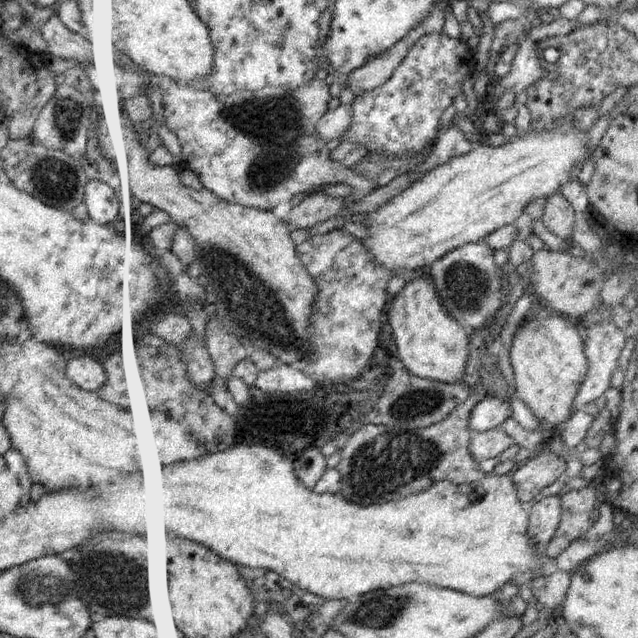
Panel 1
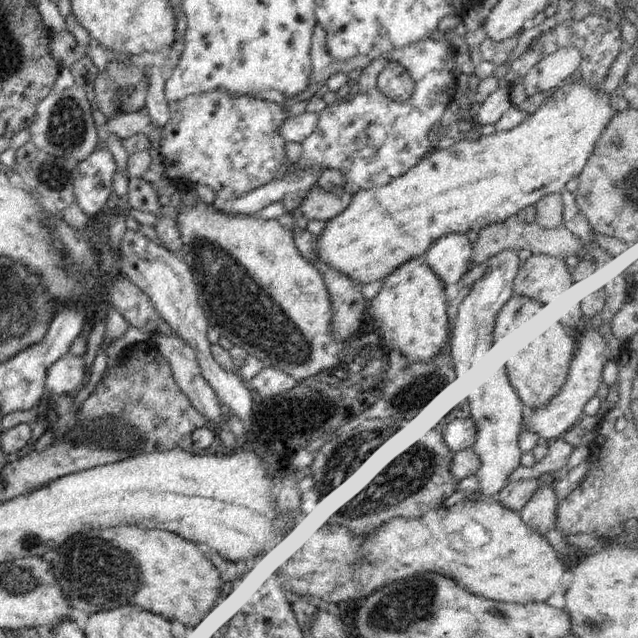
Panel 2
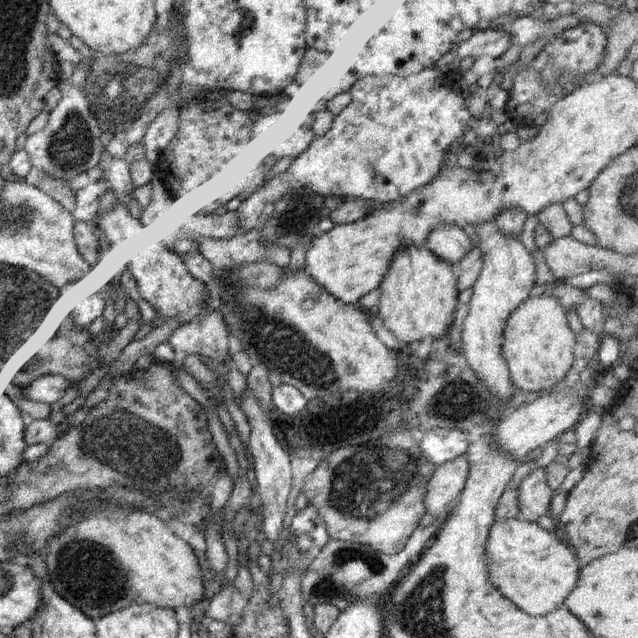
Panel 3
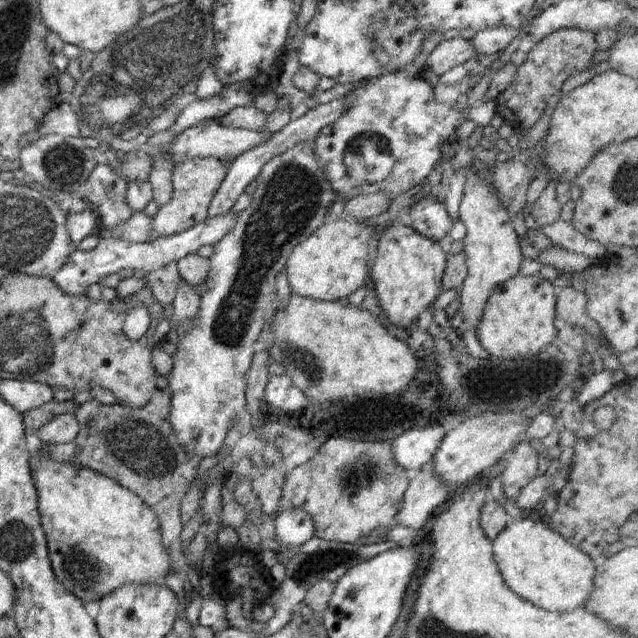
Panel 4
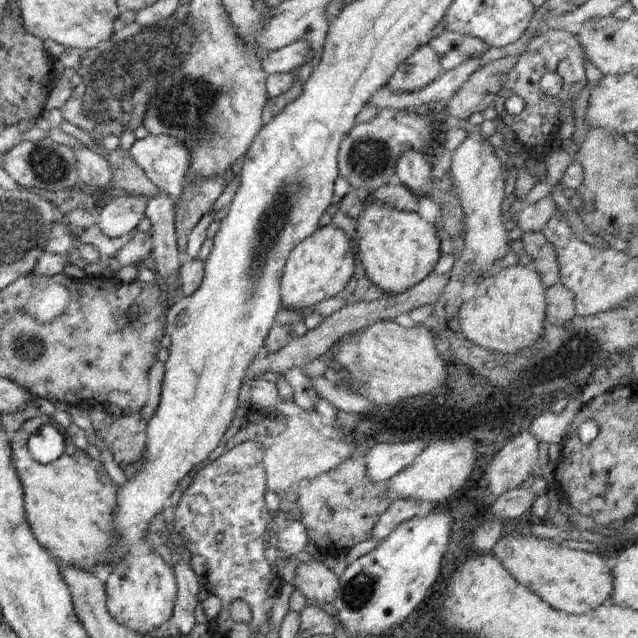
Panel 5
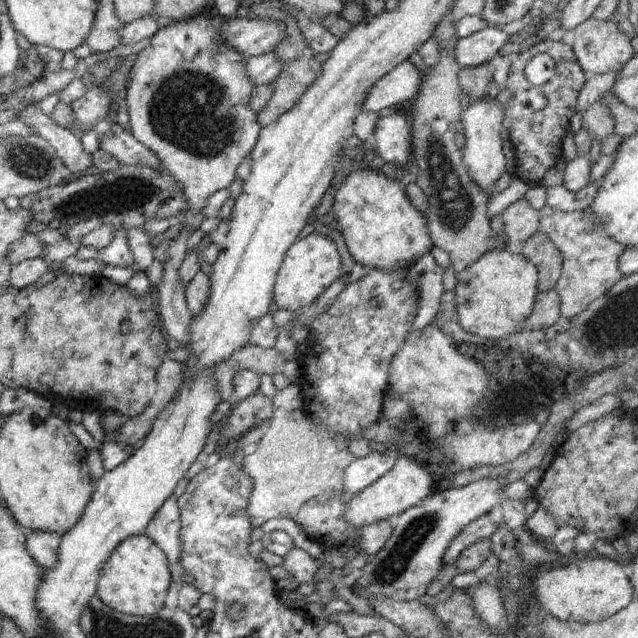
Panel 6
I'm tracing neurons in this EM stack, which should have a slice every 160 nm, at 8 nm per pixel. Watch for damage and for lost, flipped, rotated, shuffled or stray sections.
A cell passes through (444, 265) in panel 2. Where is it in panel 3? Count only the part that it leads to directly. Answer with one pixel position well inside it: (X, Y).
(449, 242)

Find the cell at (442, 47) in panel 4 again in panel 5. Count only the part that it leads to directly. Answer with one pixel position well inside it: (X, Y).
(421, 70)

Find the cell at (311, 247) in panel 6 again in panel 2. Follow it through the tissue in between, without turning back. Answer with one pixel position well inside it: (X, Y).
(486, 182)

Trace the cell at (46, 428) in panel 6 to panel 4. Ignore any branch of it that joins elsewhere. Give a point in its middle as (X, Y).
(100, 536)

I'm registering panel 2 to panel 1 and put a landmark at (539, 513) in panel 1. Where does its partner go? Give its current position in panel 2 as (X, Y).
(536, 520)

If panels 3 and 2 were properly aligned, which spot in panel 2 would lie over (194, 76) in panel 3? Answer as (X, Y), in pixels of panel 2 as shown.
(197, 77)

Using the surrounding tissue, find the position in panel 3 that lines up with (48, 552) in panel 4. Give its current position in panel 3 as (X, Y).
(50, 554)

